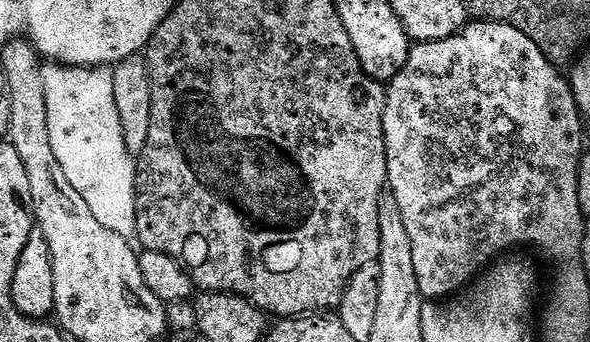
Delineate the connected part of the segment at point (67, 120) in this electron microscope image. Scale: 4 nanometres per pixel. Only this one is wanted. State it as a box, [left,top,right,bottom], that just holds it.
[40,64,137,227]

